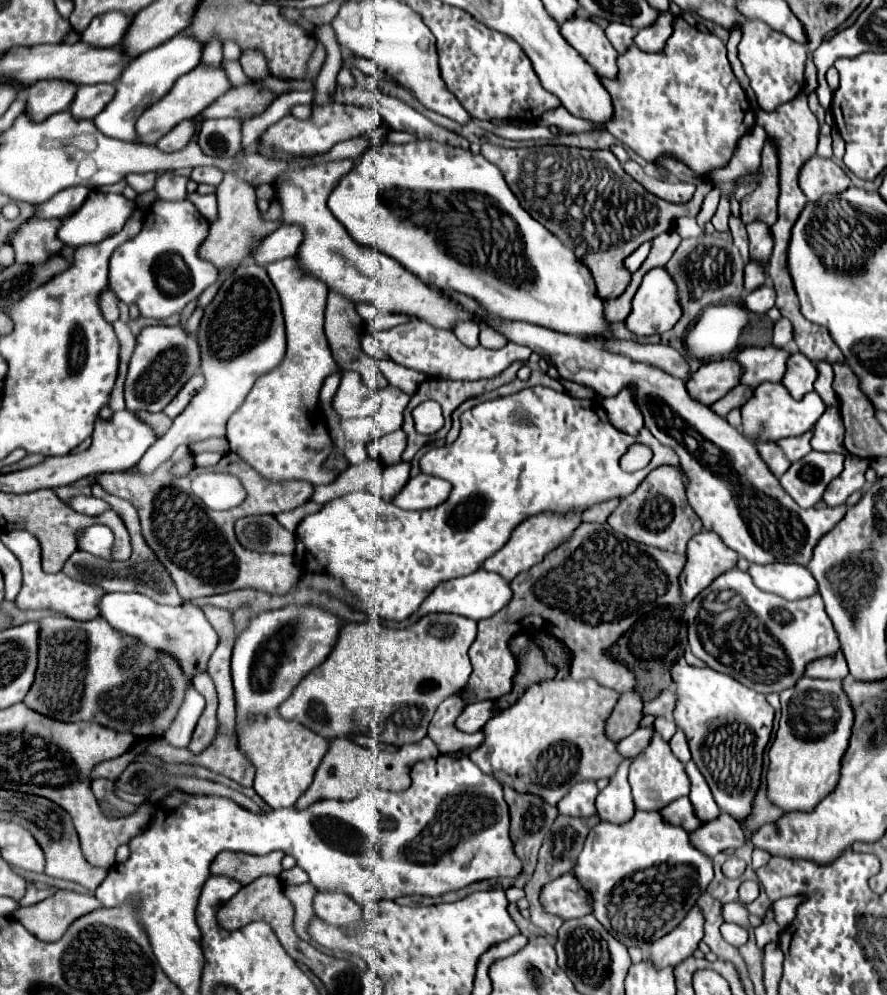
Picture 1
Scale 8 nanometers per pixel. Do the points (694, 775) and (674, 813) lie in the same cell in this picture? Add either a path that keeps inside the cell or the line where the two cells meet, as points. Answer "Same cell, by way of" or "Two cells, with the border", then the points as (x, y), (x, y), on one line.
Two cells, with the border (688, 796), (689, 800), (691, 801), (691, 804), (693, 805), (695, 814), (698, 816), (698, 819), (701, 819), (704, 823)

